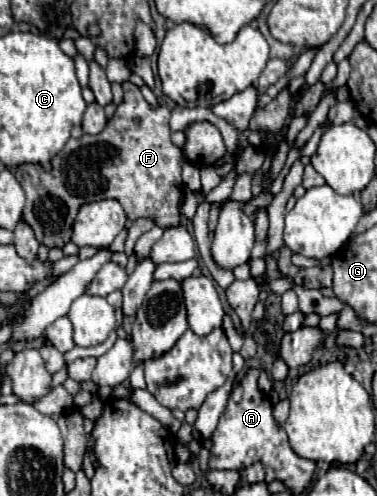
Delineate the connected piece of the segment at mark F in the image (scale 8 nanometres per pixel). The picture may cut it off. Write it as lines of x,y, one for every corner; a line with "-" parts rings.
123,82
125,98
117,106
113,118
107,122
103,132
91,136
83,134
81,138
69,138
65,148
51,160
51,170
41,170
39,182
35,182
27,192
27,204
23,210
23,220
31,224
35,236
45,246
63,248
71,240
73,232
73,220
77,216
77,210
83,204
115,198
123,204
125,214
129,220
137,218
151,218
157,222
157,226
175,226
181,222
179,212
179,200
183,194
183,180
181,180
181,164
183,164
183,152
181,148
173,146
171,142
171,130
169,130
169,116
171,110
161,104
159,108
151,108
151,104
143,98
139,86
131,82

